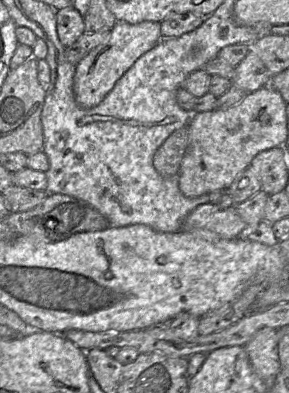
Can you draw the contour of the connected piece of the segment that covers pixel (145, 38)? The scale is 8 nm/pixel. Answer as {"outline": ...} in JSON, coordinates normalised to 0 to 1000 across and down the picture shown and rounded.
{"outline":[[[405,53],[381,79],[374,104],[311,130],[260,168],[253,232],[263,260],[298,277],[343,267],[457,165],[561,99],[554,64],[554,56],[533,53],[478,61]]]}

